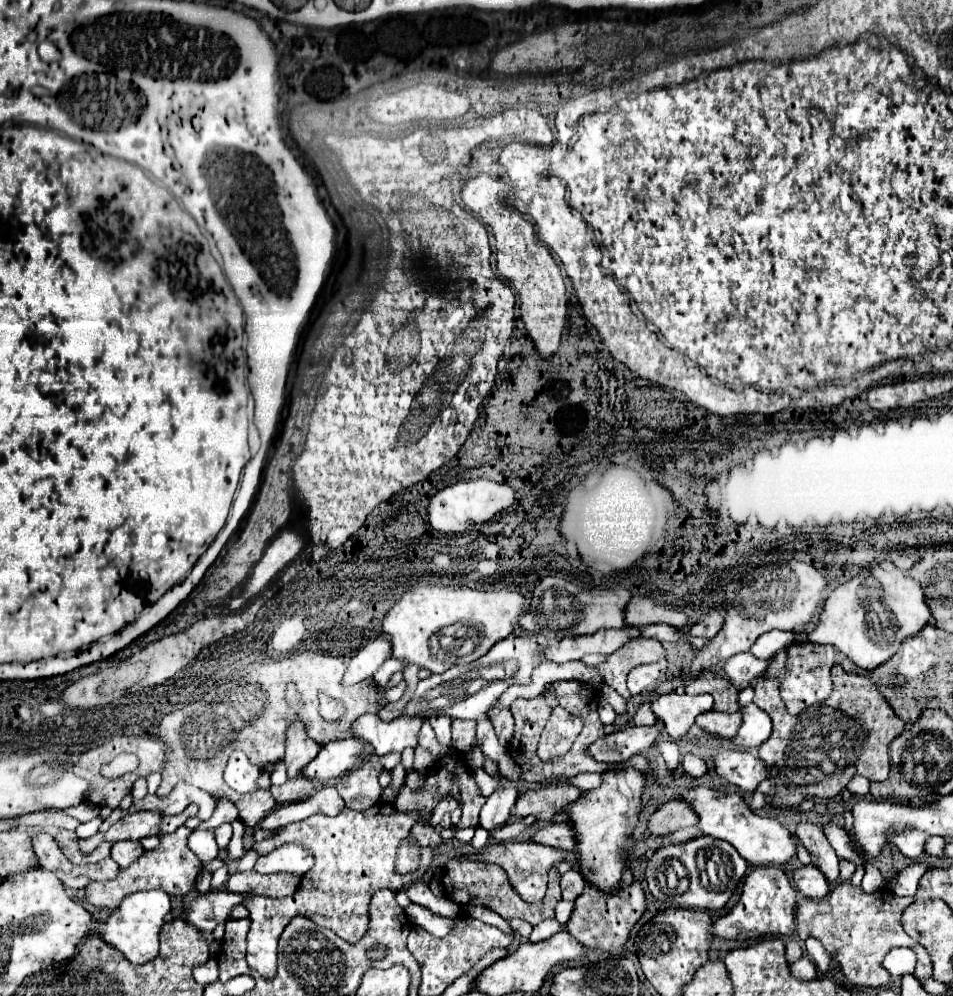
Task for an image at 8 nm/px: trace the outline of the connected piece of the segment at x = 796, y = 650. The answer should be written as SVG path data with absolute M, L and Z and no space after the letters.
M812 641L806 643L792 643L790 647L778 651L762 679L776 679L780 681L780 695L786 703L788 713L798 715L802 713L808 705L822 701L830 695L832 691L832 681L830 681L830 669L836 663L836 649L832 645L814 645Z

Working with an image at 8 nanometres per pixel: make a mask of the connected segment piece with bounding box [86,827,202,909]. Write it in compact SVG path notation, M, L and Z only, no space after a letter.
M180 827L174 833L160 835L160 845L156 849L144 851L142 859L136 859L128 869L120 869L112 881L90 883L86 887L86 899L92 905L116 909L128 893L142 891L142 889L164 889L172 897L186 895L192 889L192 885L196 883L196 877L202 869L200 859L188 849L188 835L190 835L190 831L186 827Z

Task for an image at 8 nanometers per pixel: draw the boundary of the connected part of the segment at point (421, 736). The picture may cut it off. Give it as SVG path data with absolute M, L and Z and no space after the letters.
M424 721L422 729L420 729L420 733L418 733L418 745L424 747L424 749L428 749L432 755L436 755L436 759L440 759L440 757L444 755L444 751L446 751L446 747L438 745L436 735L434 735L434 729L430 727L428 721Z

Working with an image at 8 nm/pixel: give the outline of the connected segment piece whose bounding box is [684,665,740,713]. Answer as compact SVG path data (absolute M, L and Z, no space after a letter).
M716 665L714 669L706 669L696 679L686 679L684 689L688 695L710 693L714 697L714 707L712 707L714 711L734 713L740 709L738 689L722 675L722 665Z

